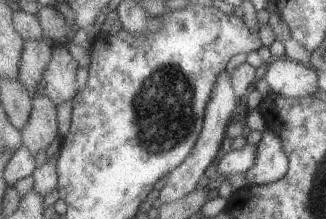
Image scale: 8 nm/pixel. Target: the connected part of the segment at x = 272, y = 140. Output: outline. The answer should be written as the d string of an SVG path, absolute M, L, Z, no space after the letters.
M271 129L266 130L256 142L256 160L244 172L247 185L264 185L276 182L286 176L289 169L289 158L284 152L282 139Z

